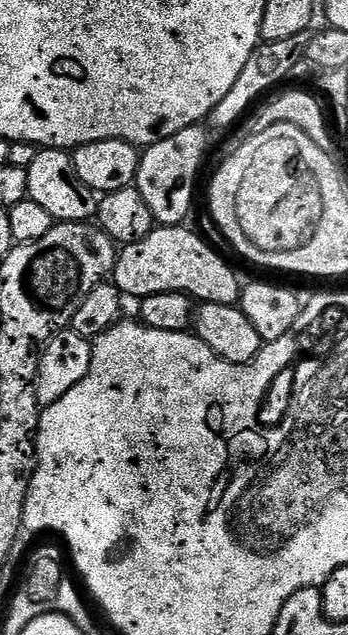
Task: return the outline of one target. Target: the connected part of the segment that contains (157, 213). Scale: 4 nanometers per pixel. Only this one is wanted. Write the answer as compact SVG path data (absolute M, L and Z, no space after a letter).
M203 124L191 125L143 150L134 187L146 200L157 224L181 225L186 221L192 209L198 173L210 145L207 132Z

